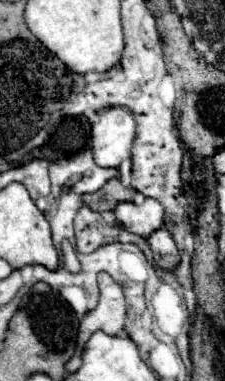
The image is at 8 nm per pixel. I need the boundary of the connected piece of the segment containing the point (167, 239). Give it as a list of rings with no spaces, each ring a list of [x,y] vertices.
[[[165,228],[151,234],[149,246],[151,246],[151,250],[153,250],[153,260],[155,260],[155,264],[157,264],[159,268],[173,272],[173,270],[179,266],[179,262],[181,262],[179,250],[177,250],[171,234],[169,234]]]

